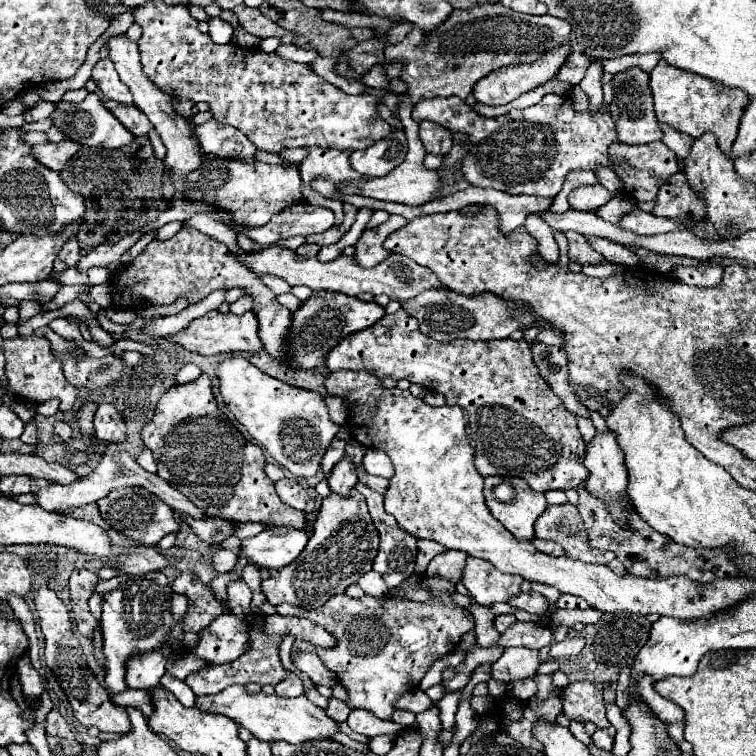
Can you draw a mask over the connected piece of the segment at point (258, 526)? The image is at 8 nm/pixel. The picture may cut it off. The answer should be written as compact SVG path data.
M237 523L235 535L237 535L237 539L247 539L247 537L259 535L265 529L269 529L269 527L263 525L263 523Z

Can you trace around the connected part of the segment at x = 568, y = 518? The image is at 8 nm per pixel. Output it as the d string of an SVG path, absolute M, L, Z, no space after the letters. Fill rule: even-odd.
M547 505L541 519L535 523L535 537L549 539L561 543L565 547L565 555L573 559L581 559L587 563L609 563L615 559L613 553L599 551L589 547L587 529L577 507L565 505Z

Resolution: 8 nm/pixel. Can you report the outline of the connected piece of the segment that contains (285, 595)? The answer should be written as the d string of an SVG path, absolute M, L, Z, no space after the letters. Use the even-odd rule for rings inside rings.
M353 491L351 497L339 497L331 493L323 499L321 511L313 525L309 543L301 555L289 563L289 567L279 569L277 577L263 581L263 593L271 605L289 603L301 609L319 609L333 595L345 593L345 589L365 571L373 567L379 549L379 533L369 517L367 505L363 505L363 495Z

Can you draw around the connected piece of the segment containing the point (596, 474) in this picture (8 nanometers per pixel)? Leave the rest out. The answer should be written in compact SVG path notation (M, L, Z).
M607 431L607 433L597 433L595 439L589 443L587 453L585 453L585 467L589 469L589 477L583 483L585 491L589 491L589 495L601 499L607 505L609 515L613 517L615 523L619 523L619 527L623 529L631 529L629 521L627 521L627 511L631 509L629 503L629 495L627 495L627 469L625 469L625 459L623 453L619 451L619 445L615 441L615 433Z

